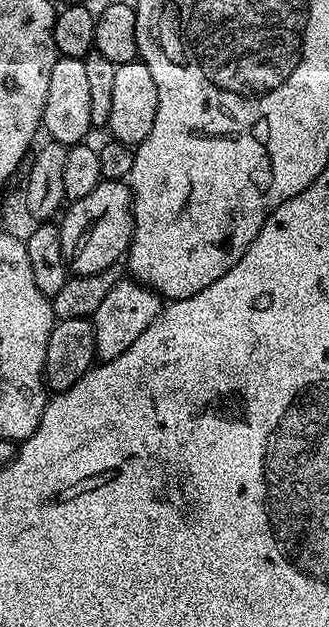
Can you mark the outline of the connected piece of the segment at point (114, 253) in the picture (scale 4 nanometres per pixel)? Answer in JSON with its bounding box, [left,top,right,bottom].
[58,180,132,275]

